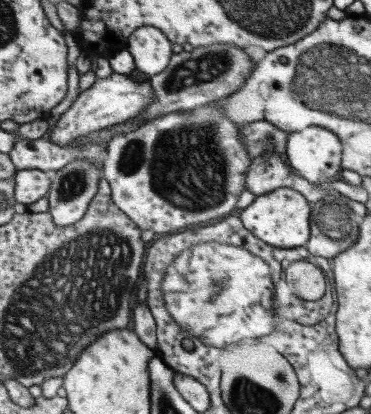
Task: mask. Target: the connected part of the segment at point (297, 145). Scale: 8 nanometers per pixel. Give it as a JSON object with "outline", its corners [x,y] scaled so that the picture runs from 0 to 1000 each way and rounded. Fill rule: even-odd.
{"outline":[[[876,307],[817,309],[779,321],[771,384],[792,415],[849,447],[911,430],[916,403],[914,338]]]}

